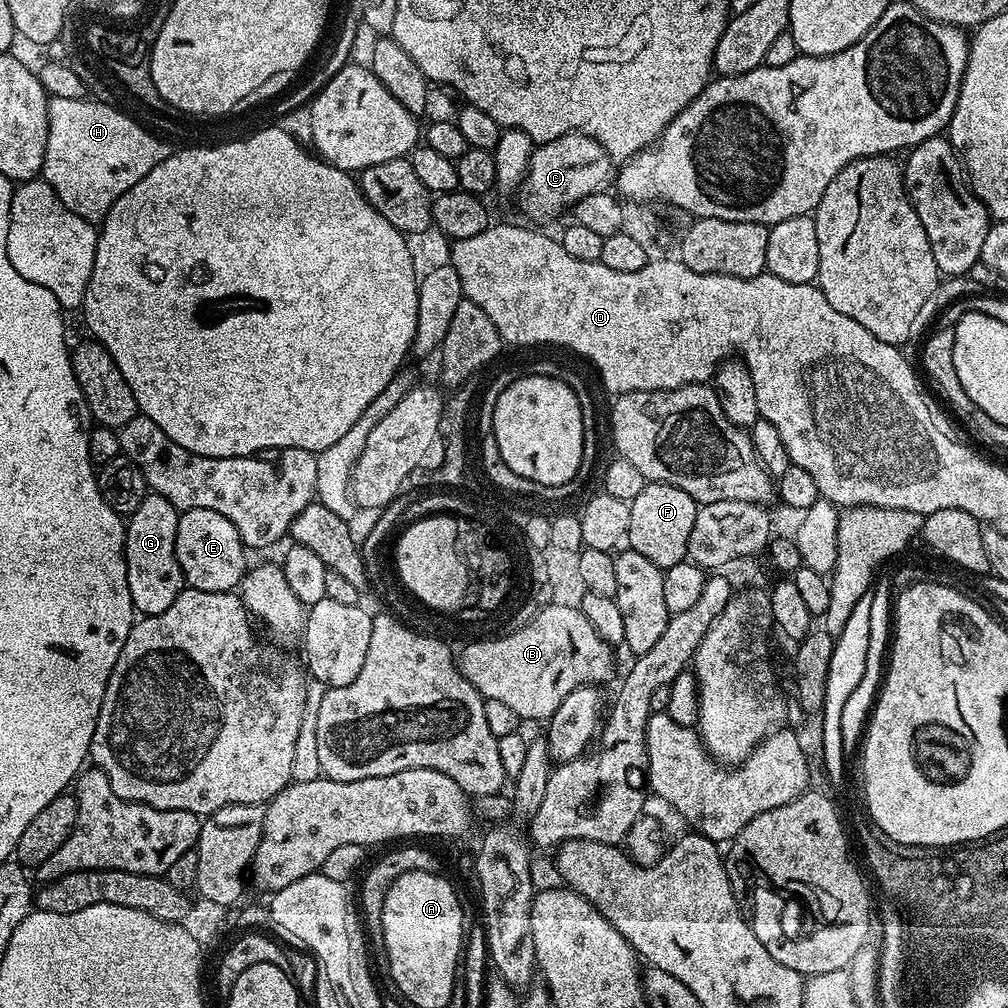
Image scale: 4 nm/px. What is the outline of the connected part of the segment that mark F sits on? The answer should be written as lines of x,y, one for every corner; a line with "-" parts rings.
645,483
642,494
630,502
630,530
626,541
627,547
638,554
650,558
654,566
666,569
682,562
688,555
687,543
690,542
694,528
697,502
678,486

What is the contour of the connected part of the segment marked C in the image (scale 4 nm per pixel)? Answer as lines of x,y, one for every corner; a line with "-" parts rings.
571,132
533,147
522,185
524,212
532,220
548,220
559,212
567,213
579,200
595,197
607,180
609,183
613,172
614,161
606,149
581,132

